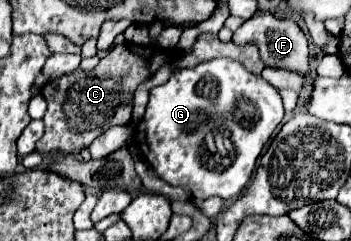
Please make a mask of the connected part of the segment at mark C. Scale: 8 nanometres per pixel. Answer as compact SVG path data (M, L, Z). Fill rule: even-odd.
M201 33L197 37L193 49L185 55L163 51L163 49L159 53L149 47L139 47L139 45L131 45L131 43L115 45L99 61L99 65L93 71L85 73L85 71L77 69L67 75L61 75L59 79L53 79L41 87L41 95L47 101L47 111L43 117L45 133L37 141L37 151L39 153L63 151L63 153L77 155L83 147L89 147L91 141L97 139L111 125L127 125L131 121L133 91L137 89L139 83L143 83L145 79L155 75L159 67L163 67L163 65L171 65L175 69L195 67L197 63L207 61L207 59L215 59L215 57L231 57L235 61L241 61L255 75L261 75L261 71L265 67L255 43L237 47L233 41L221 43L219 37L211 35L211 33ZM239 49L241 49L241 55L239 55ZM123 55L129 55L129 57L123 57Z

